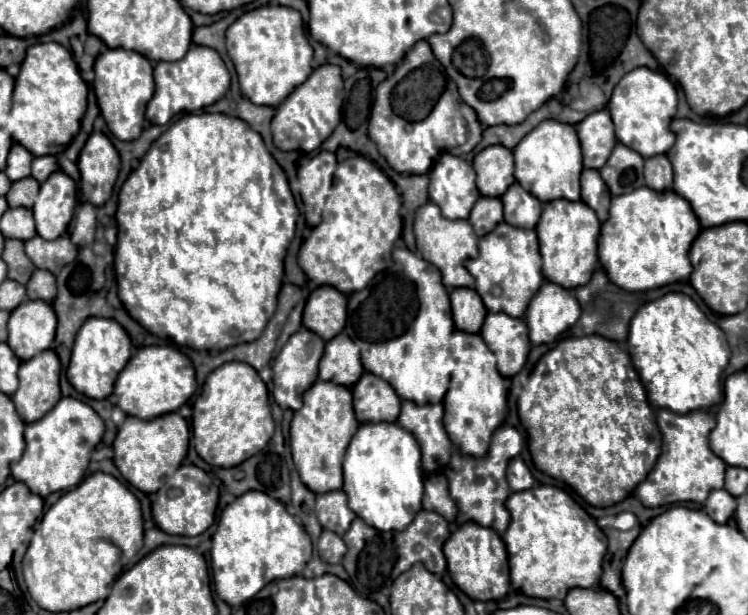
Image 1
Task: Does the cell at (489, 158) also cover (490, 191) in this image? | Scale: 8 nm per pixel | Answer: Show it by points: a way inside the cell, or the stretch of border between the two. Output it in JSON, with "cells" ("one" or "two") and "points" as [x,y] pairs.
{"cells":"one","points":[[480,163]]}

